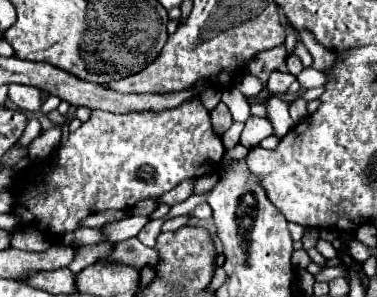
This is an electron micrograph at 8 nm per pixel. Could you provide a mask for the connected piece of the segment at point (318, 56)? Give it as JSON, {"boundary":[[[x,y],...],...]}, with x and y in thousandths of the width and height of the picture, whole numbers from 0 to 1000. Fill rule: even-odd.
{"boundary":[[[796,104],[798,135],[830,195],[828,226],[846,239],[873,232],[889,212],[894,182],[870,165],[859,165],[820,104]]]}

